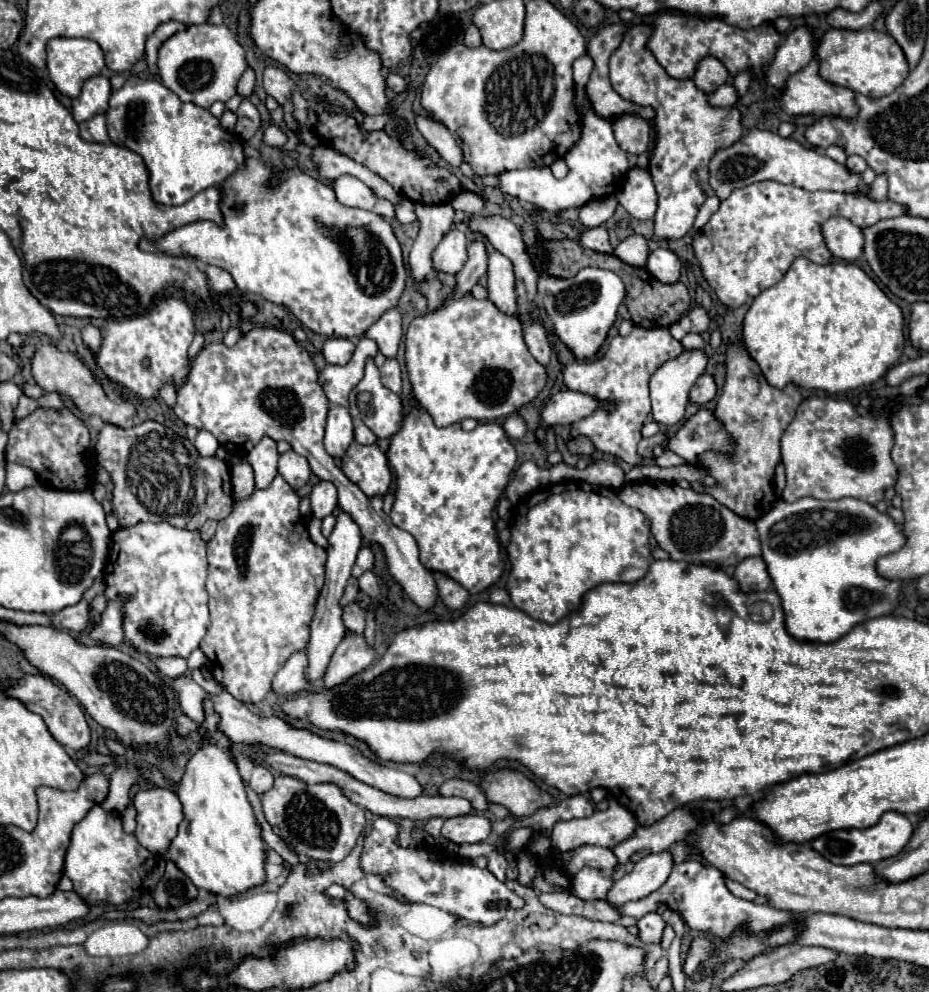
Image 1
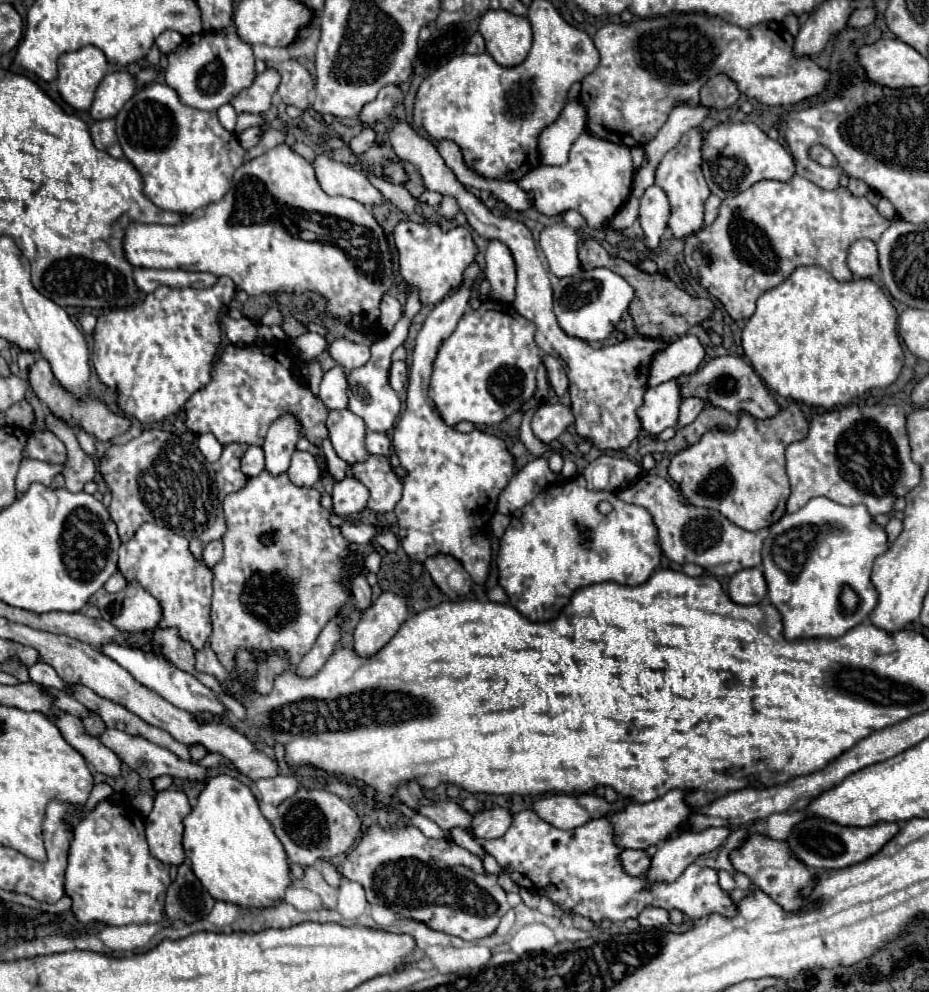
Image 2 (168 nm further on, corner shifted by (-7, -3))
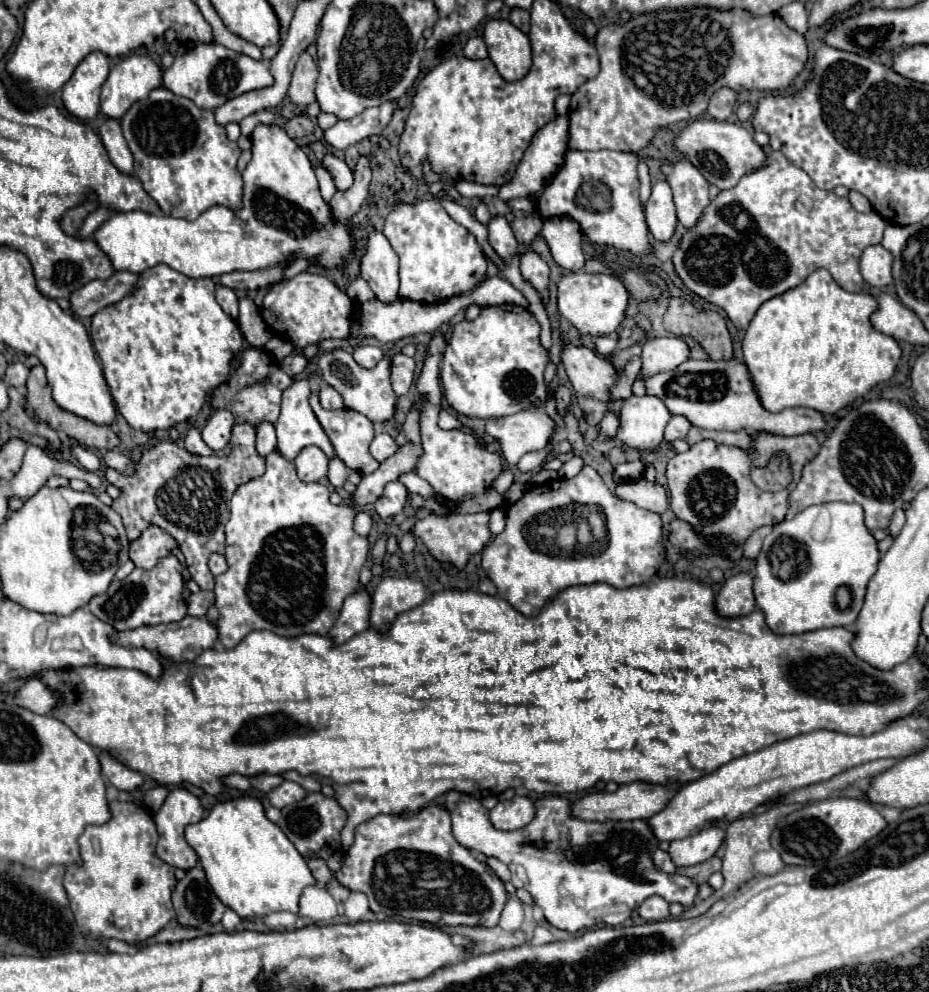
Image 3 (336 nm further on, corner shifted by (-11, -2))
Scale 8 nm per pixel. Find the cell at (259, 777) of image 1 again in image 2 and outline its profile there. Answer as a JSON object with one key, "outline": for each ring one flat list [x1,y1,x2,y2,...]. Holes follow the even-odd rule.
{"outline":[[273,776,273,778,263,778,255,782,259,792,261,792,261,800,265,804,273,804,279,806,281,802,285,802,287,798,291,798,291,794,295,794,295,790,299,788,299,782,291,776]]}

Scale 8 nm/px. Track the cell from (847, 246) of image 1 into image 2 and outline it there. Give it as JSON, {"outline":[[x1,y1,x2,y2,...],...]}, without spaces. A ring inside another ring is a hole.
{"outline":[[857,240,849,248,849,270,857,278,873,278,879,274,879,260,875,254,875,242,871,240]]}

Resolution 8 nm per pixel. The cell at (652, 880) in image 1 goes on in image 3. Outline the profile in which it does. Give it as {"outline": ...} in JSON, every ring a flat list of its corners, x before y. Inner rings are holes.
{"outline":[[709,827,697,835,691,835,691,837,679,839,679,841,671,841,667,853,677,867,693,867,693,865,703,863,709,857,713,857,715,851,721,847,723,839,725,839,723,829]]}

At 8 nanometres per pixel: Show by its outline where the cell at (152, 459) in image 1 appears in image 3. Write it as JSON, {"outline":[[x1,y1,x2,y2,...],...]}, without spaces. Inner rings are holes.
{"outline":[[247,423,235,425,231,443,233,443,233,451,227,457,217,457,217,455,201,457,201,455,189,453,187,449,175,445,173,441,161,441,155,447,141,451,139,461,135,461,133,475,123,475,117,469,107,469,107,473,105,473,105,479,111,485,121,489,121,495,113,501,111,507,123,517,123,525,125,525,129,541,135,541,143,533,143,529,149,525,159,525,161,529,169,531,179,541,179,547,187,559,187,569,201,589,213,589,213,575,207,567,207,561,209,561,211,553,225,551,223,527,229,517,229,499,231,499,233,491,239,485,263,475,263,469,265,469,265,459,255,453,255,427,253,425,247,425]]}

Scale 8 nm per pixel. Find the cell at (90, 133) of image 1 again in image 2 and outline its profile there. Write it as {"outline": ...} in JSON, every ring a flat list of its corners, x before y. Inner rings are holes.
{"outline":[[99,120,91,126,91,138,99,150,105,150,113,158,123,158,123,150,119,146,117,134,115,134,115,122,113,120]]}

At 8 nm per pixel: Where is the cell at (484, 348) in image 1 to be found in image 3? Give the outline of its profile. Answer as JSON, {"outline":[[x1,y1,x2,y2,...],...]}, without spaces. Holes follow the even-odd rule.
{"outline":[[519,305,483,307,477,319,457,323,441,361,441,383,449,407,465,417,497,419,545,403,543,373,549,353,541,347,539,333,535,315]]}

